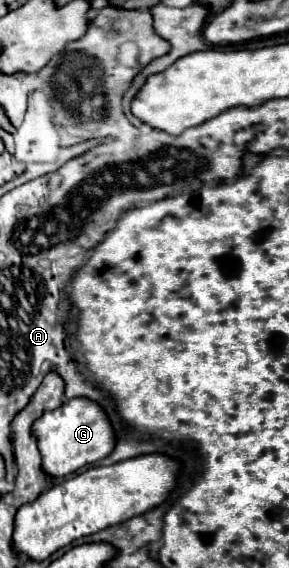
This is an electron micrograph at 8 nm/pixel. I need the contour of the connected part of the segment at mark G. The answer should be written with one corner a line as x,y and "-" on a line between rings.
76,397
64,401
60,409
46,411
32,425
32,433
38,439
38,449
42,453
42,469
52,477
64,477
78,471
84,465
92,465
108,457
116,447
116,433
108,413
98,401

